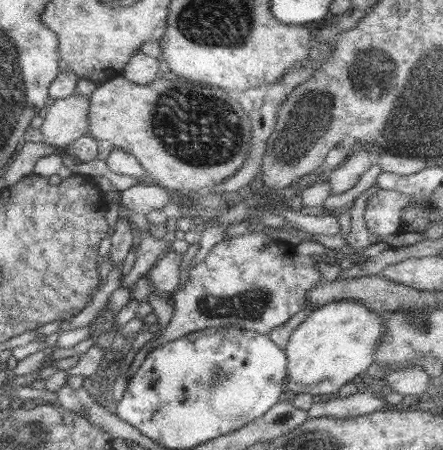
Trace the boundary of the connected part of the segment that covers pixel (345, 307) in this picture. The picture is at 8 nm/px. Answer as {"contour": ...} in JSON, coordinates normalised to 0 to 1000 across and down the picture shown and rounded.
{"contour":[[[786,669],[749,671],[711,684],[652,747],[643,771],[648,789],[646,864],[661,873],[698,873],[711,884],[734,884],[761,878],[767,860],[806,836],[826,833],[837,807],[847,807],[847,778],[856,776],[856,756],[865,751],[865,720],[856,696],[837,693],[815,673]]]}

